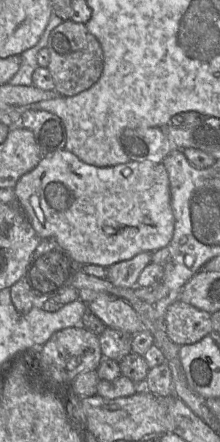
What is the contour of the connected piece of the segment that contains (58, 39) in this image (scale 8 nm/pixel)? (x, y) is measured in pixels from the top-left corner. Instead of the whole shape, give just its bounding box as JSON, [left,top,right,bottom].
[46,21,104,96]

